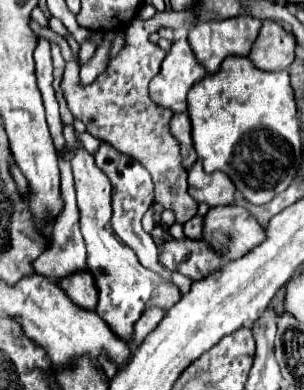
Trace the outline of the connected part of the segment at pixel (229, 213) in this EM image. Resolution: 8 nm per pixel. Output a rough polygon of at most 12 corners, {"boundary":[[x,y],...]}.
{"boundary":[[216,206],[204,238],[226,260],[262,244],[264,228],[242,206]]}

